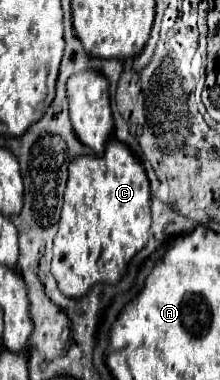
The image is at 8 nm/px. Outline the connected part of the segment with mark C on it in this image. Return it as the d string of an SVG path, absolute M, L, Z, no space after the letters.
M117 138L107 142L103 156L81 156L69 164L69 180L65 188L65 202L59 218L59 230L53 246L51 274L59 290L67 298L85 296L99 282L117 282L125 274L127 262L147 244L151 212L149 178L137 156Z

